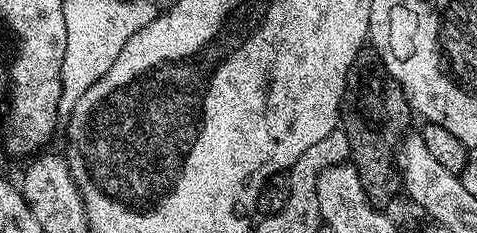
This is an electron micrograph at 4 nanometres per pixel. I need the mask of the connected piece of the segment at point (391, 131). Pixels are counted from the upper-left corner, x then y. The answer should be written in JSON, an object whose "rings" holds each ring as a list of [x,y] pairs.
{"rings":[[[367,70],[364,76],[356,75],[354,79],[350,81],[347,85],[347,91],[345,93],[345,99],[343,101],[343,107],[341,109],[341,132],[347,135],[347,148],[351,151],[351,156],[349,156],[350,163],[355,165],[357,174],[361,178],[361,186],[365,190],[365,194],[369,198],[369,202],[375,208],[386,209],[388,207],[387,203],[394,198],[395,195],[400,195],[401,192],[401,177],[399,174],[399,165],[397,163],[397,149],[401,141],[408,135],[409,129],[407,127],[411,124],[411,116],[413,117],[413,109],[407,102],[407,96],[401,90],[401,86],[392,78],[388,76],[386,72],[382,70]]]}

